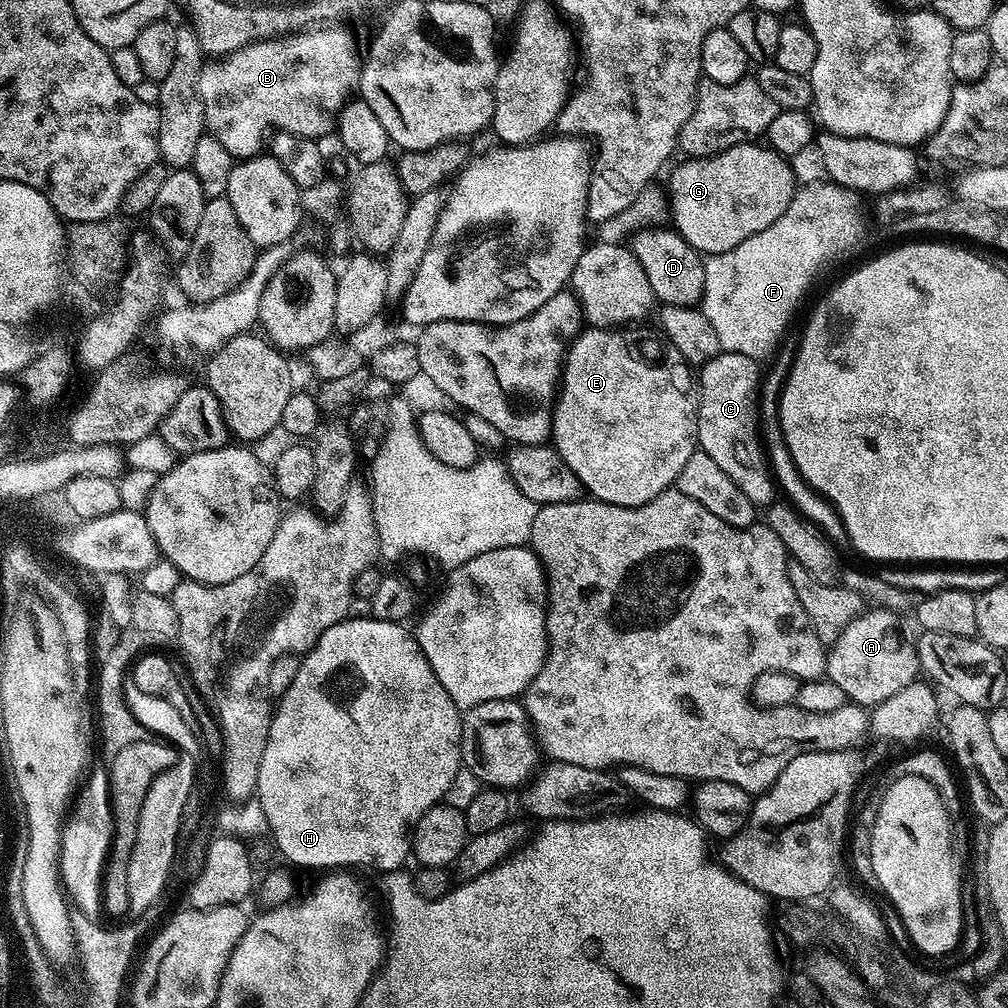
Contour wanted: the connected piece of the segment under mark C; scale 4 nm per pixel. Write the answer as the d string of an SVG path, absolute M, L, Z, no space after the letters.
M720 351L713 358L707 360L698 372L698 395L700 405L696 411L698 430L696 443L699 451L710 454L715 464L726 474L730 474L730 482L750 498L750 502L757 506L767 506L777 499L778 488L774 483L768 457L764 455L764 446L760 439L760 426L758 423L758 393L762 383L762 368L754 358L746 358L746 354Z

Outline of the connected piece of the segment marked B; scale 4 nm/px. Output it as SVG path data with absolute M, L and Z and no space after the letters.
M320 26L328 28L320 28L317 32L308 32L312 30L304 30L299 34L289 34L283 38L273 38L271 40L257 41L252 45L248 45L244 49L232 52L225 58L220 58L216 63L216 77L211 74L203 77L200 85L200 97L204 103L204 123L207 131L214 138L218 138L218 142L222 142L222 146L226 146L226 150L230 150L230 154L234 158L247 158L257 155L265 147L266 135L269 130L279 130L281 132L289 132L290 134L298 134L299 136L307 136L309 138L321 138L327 132L331 133L336 126L336 118L341 108L346 104L349 98L357 91L360 83L360 69L362 67L361 53L356 53L356 40L348 32L343 32L340 26Z

